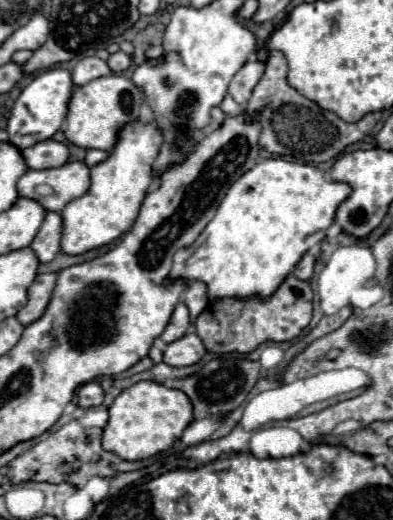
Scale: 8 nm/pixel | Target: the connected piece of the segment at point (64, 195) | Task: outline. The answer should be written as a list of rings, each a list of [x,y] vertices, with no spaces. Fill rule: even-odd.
[[[67,162],[53,170],[27,170],[19,182],[19,196],[37,200],[45,210],[61,212],[67,202],[89,190],[89,168],[83,162]]]

